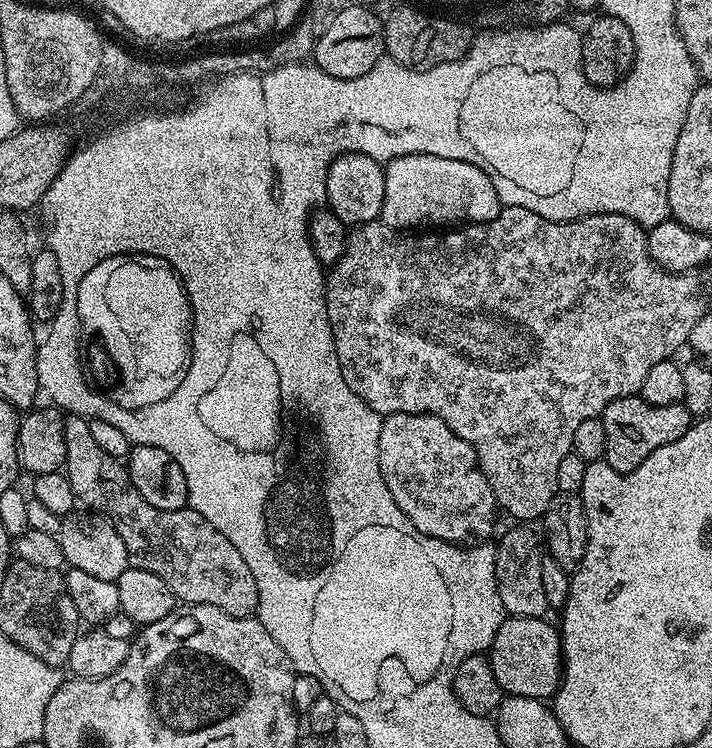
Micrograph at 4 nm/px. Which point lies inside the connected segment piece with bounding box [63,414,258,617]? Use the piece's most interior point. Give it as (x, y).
(198, 562)

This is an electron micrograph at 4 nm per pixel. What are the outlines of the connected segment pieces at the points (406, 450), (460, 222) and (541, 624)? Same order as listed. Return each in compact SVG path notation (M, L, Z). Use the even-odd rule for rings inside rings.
M393 412L385 415L384 421L382 422L382 434L378 434L378 466L382 470L382 478L394 498L394 502L398 502L402 514L406 514L406 518L422 534L429 535L430 538L442 539L448 544L475 546L487 541L489 539L488 535L495 530L496 512L498 513L496 495L492 493L492 487L486 478L486 474L480 469L480 462L476 458L476 452L470 446L470 442L458 438L458 434L454 434L454 430L450 430L450 426L446 426L446 422L442 422L442 418L438 418L437 416L423 416L422 414L406 414L405 412Z
M406 154L387 161L384 169L386 194L382 198L379 223L401 230L432 230L435 224L463 226L485 224L494 219L502 207L492 180L478 166L461 160L438 158L434 154Z
M508 616L498 626L496 636L492 639L490 659L501 693L542 701L555 697L560 689L562 649L557 625L548 622L538 616Z

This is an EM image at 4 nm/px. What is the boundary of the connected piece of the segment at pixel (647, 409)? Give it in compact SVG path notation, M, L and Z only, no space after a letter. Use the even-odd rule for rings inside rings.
M640 395L618 398L606 406L602 413L606 426L606 454L604 460L614 470L633 472L654 450L662 450L662 446L670 446L670 442L678 442L686 430L694 422L694 418L683 404L674 406L654 406L643 400Z

